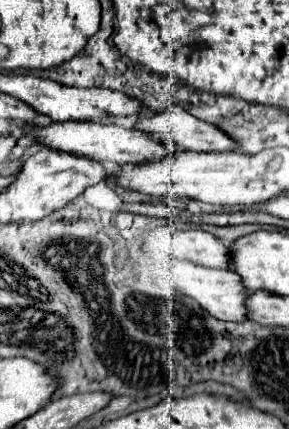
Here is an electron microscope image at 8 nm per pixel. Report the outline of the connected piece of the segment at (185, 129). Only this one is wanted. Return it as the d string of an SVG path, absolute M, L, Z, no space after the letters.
M171 106L159 114L149 118L141 118L135 122L137 130L151 134L159 140L173 140L183 150L193 152L221 152L221 150L235 150L233 140L223 134L217 126L197 120L181 106Z

